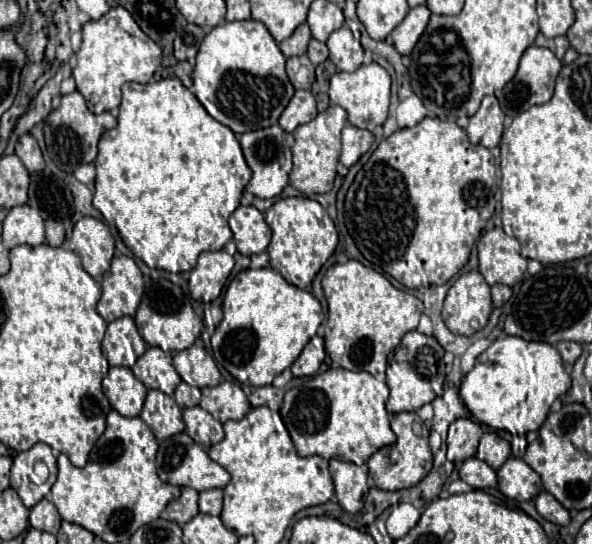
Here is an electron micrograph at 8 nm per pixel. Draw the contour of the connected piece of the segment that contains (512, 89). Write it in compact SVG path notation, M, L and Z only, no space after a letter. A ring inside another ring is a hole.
M530 45L522 59L520 59L520 69L518 73L514 75L514 79L502 89L502 95L498 95L500 99L500 107L506 115L514 117L516 113L522 113L534 105L542 105L546 103L552 93L554 93L554 81L560 73L560 67L562 63L556 59L556 55L550 51L550 49L544 49L544 47L538 47L538 45Z

